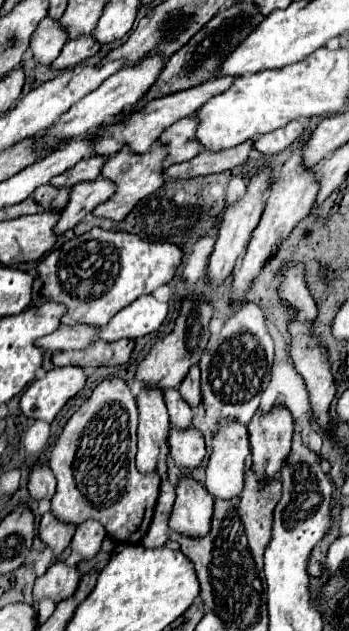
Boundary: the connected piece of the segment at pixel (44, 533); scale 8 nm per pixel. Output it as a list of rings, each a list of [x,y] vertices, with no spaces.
[[[46,512],[38,526],[38,538],[46,548],[52,550],[52,556],[58,558],[70,546],[74,530],[74,526],[66,526],[64,522],[58,522],[50,512]]]

